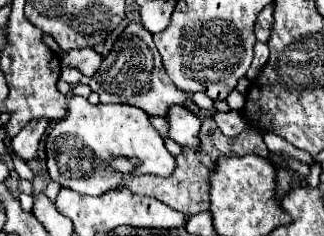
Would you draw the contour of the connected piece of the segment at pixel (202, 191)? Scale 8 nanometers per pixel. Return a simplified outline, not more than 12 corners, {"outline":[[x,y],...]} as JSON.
{"outline":[[202,119],[200,145],[182,145],[170,177],[122,181],[192,217],[210,205],[206,175],[232,155],[226,137]]}

